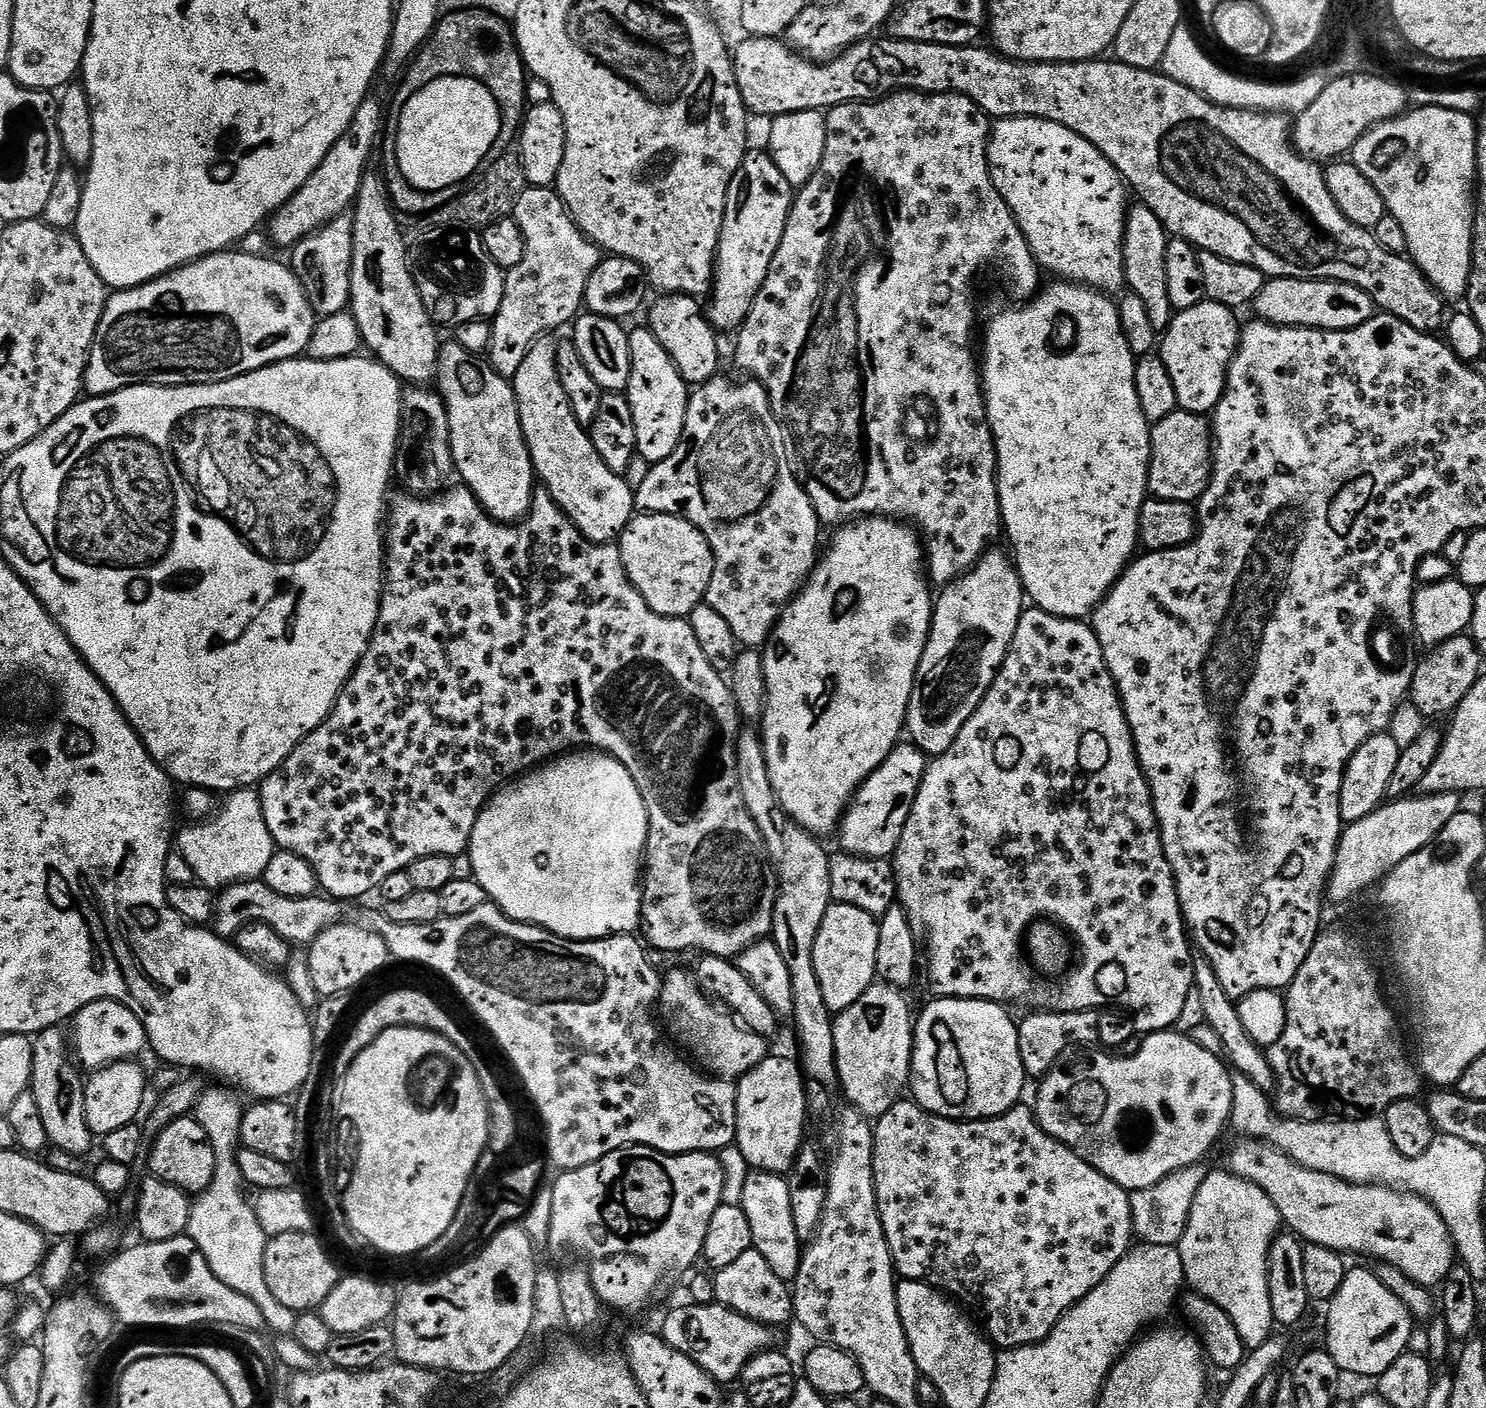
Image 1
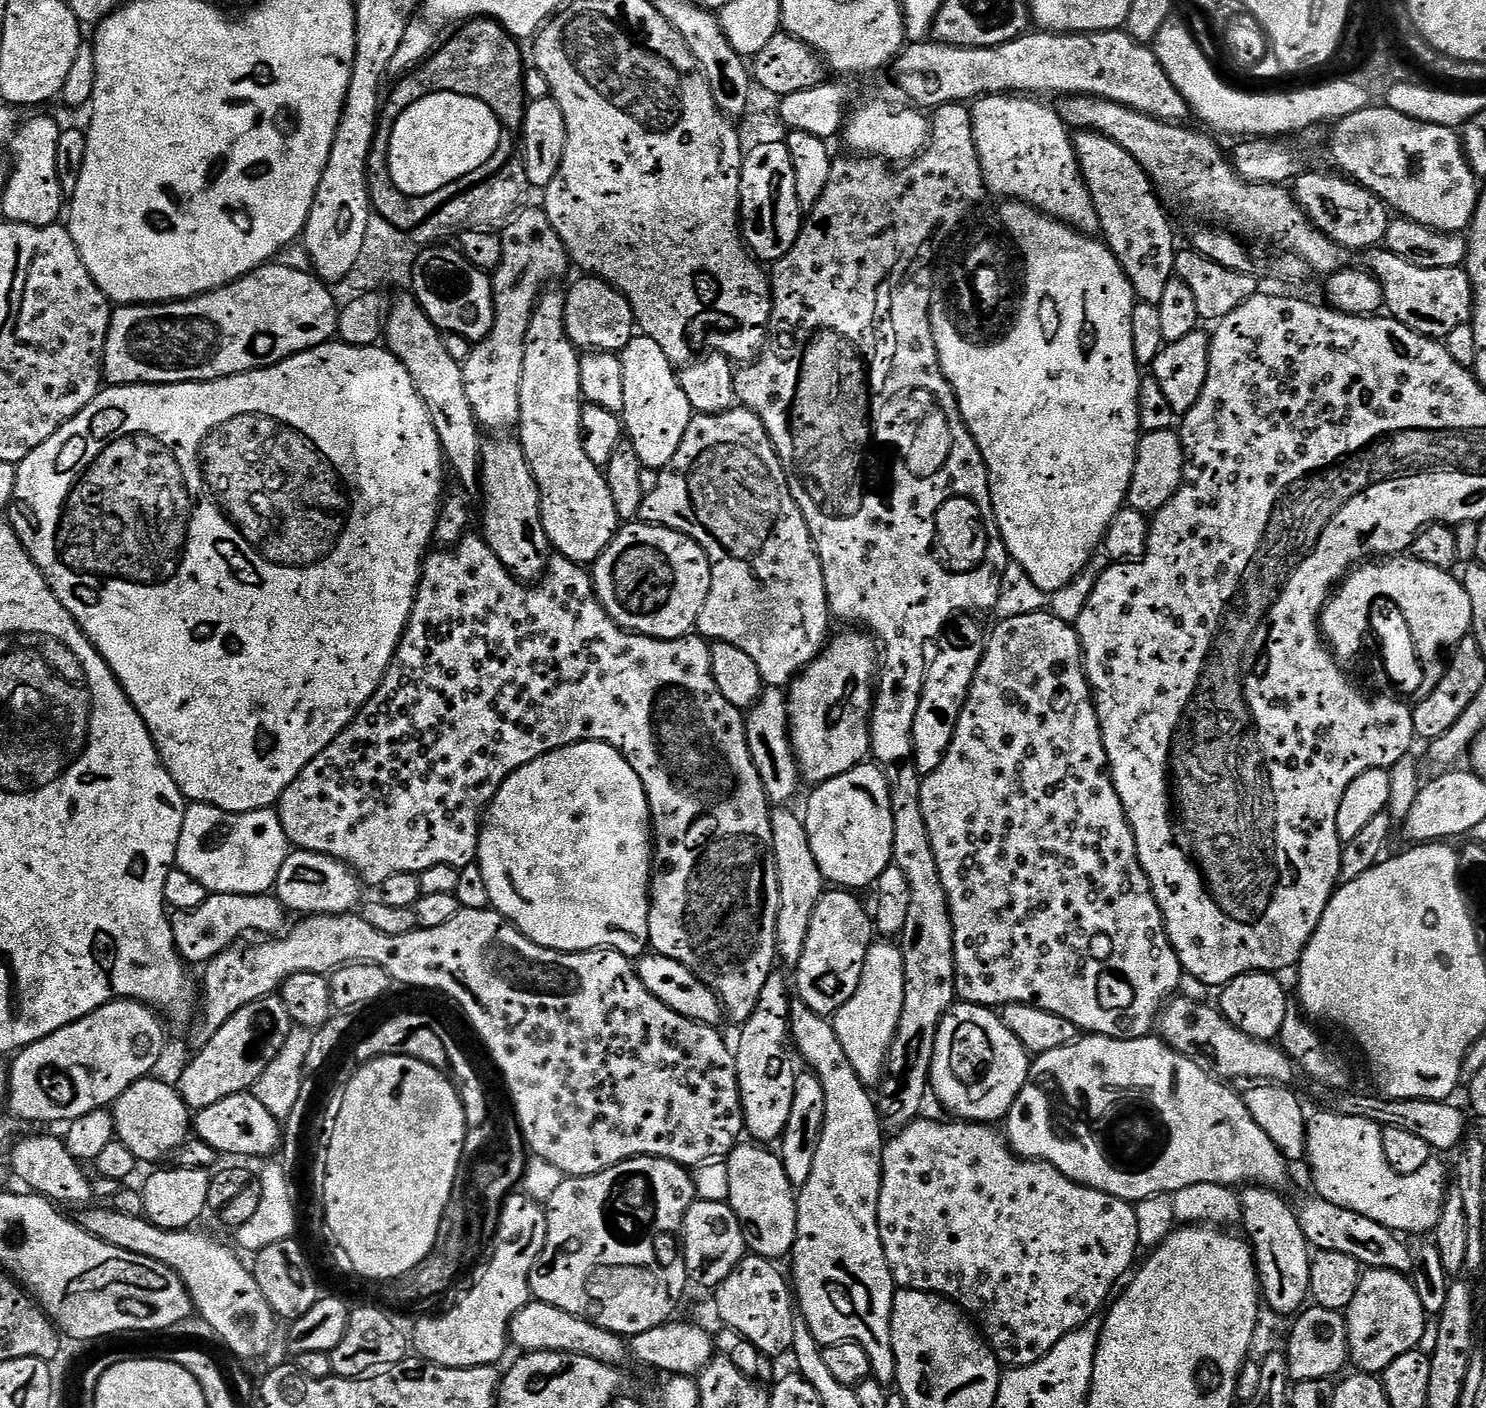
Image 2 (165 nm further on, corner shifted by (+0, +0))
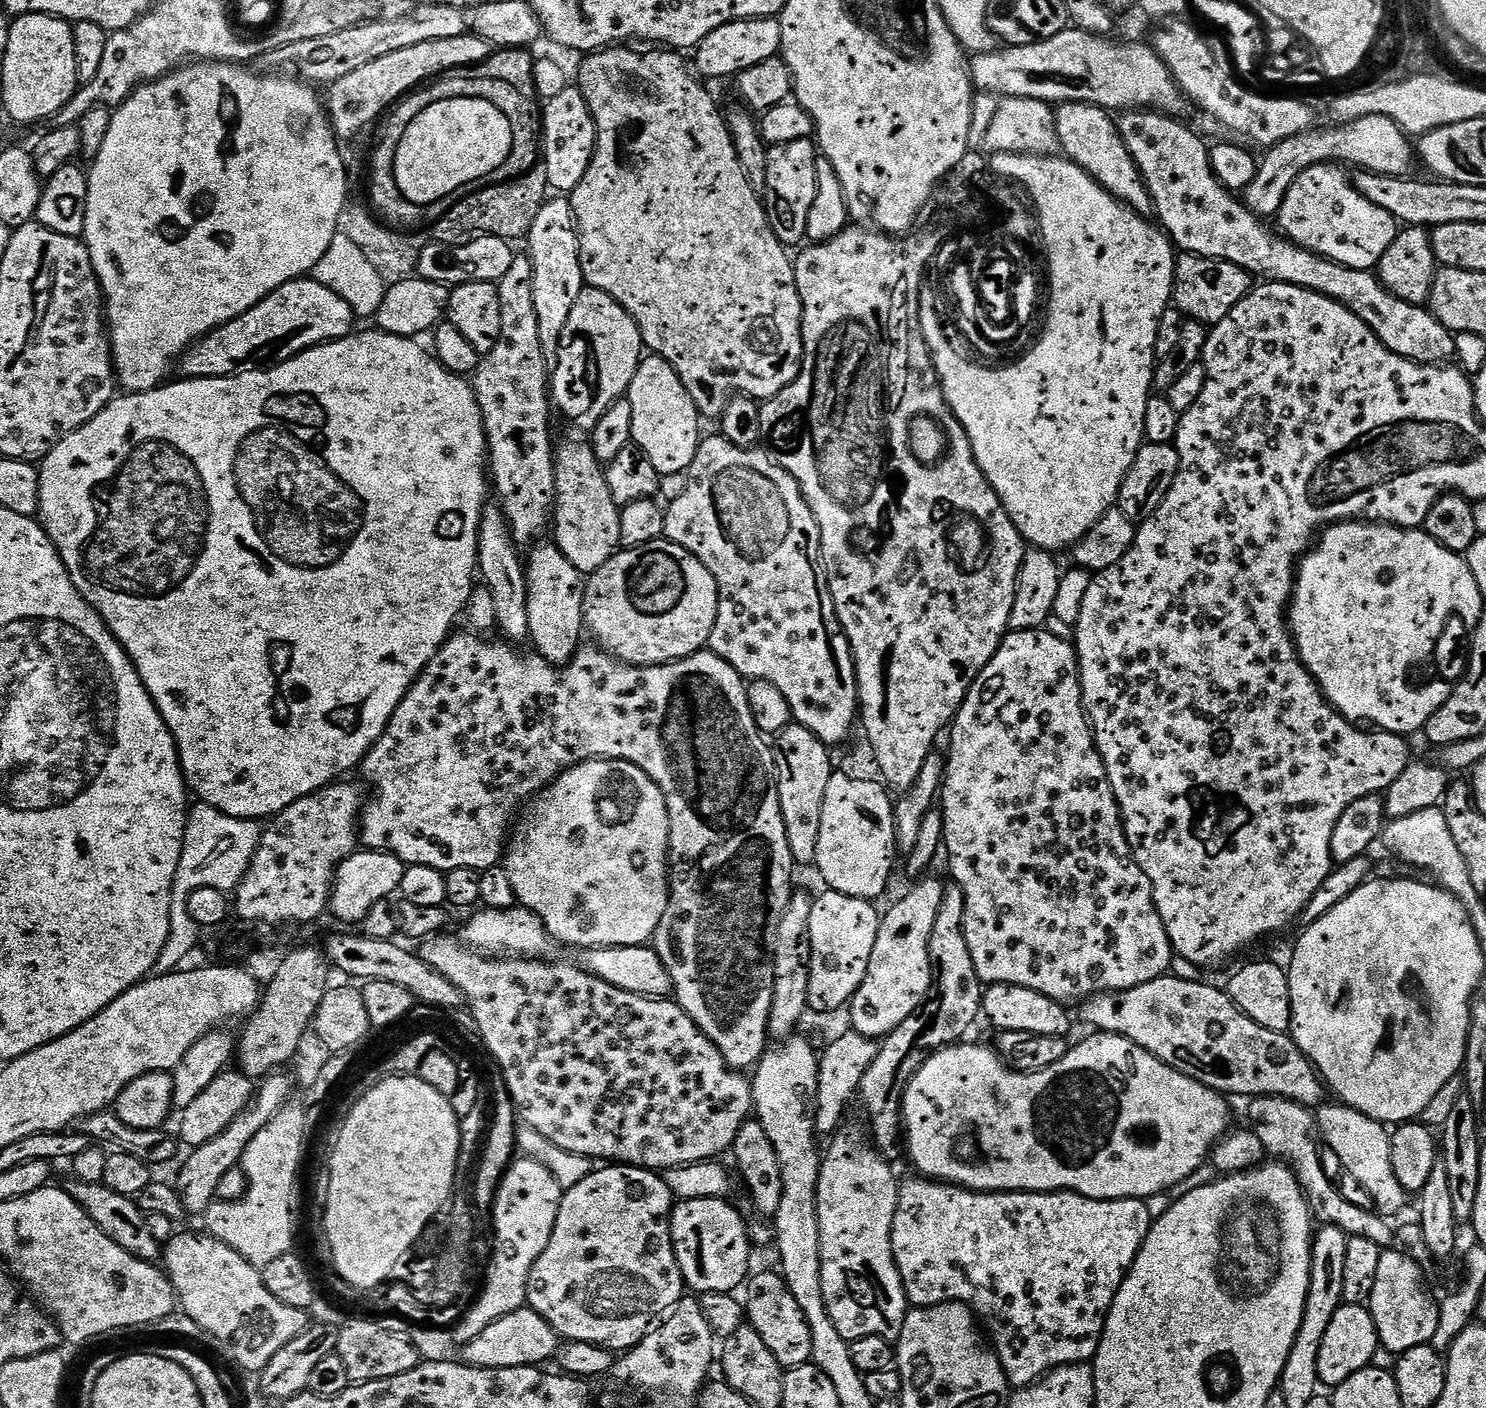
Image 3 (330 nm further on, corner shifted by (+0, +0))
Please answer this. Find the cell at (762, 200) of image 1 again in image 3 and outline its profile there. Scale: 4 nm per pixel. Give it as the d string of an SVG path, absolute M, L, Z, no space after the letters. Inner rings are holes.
M811 139L785 144L773 144L768 150L766 162L766 186L762 193L768 221L781 244L793 246L806 237L806 218L810 218L810 206L814 206L816 193L816 162L818 148Z

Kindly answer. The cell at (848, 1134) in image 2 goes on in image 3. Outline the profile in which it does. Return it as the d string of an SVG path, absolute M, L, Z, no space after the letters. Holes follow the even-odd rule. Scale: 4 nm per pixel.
M851 1122L845 1123L835 1136L831 1137L832 1144L823 1153L820 1161L820 1173L818 1174L818 1234L822 1242L822 1294L824 1295L824 1305L828 1307L830 1318L836 1321L838 1330L846 1338L857 1340L858 1338L866 1338L870 1334L878 1334L879 1336L888 1336L892 1333L900 1333L904 1320L908 1317L910 1305L908 1296L904 1292L904 1283L900 1277L900 1271L896 1265L894 1258L894 1250L892 1249L892 1227L894 1226L894 1214L898 1206L898 1198L900 1197L900 1184L896 1176L892 1173L893 1165L880 1155L880 1151L876 1149L876 1145L872 1143L869 1133L863 1127L860 1128Z

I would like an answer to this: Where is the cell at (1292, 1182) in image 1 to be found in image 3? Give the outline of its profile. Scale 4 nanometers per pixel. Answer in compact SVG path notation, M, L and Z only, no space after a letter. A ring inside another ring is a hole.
M1092 1034L1088 1044L1073 1043L1064 1059L1031 1074L1017 1074L1005 1063L999 1051L992 1049L991 1052L984 1044L968 1043L953 1044L935 1052L920 1067L920 1075L912 1079L904 1092L902 1107L906 1152L912 1155L912 1164L920 1171L917 1173L929 1180L978 1192L1076 1192L1089 1198L1147 1198L1159 1192L1168 1192L1178 1182L1190 1178L1190 1174L1209 1159L1210 1150L1225 1135L1224 1124L1232 1120L1232 1112L1224 1108L1225 1097L1221 1093L1211 1091L1194 1078L1177 1074L1173 1068L1167 1068L1161 1060L1144 1052L1142 1046L1130 1044L1121 1036Z

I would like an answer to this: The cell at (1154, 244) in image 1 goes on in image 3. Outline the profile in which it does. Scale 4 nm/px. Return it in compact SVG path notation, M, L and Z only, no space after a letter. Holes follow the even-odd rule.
M1082 102L1061 104L1055 109L1055 113L1056 142L1059 151L1082 170L1086 170L1086 174L1094 177L1115 200L1127 204L1135 212L1151 213L1152 195L1144 185L1144 175L1138 170L1130 150L1126 150L1126 142L1122 142L1113 113L1107 108Z

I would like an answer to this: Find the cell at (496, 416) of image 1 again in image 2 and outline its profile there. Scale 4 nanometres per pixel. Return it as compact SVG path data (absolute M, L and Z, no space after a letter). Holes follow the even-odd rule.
M496 438L496 441L491 444L491 442L485 443L484 445L484 461L480 464L480 474L482 479L482 493L484 492L486 496L486 502L484 504L484 508L486 510L484 514L484 520L488 523L488 532L486 531L486 539L488 545L492 547L494 550L494 554L504 566L506 566L509 572L512 573L513 576L516 577L517 580L521 582L536 582L541 579L547 573L548 565L554 556L554 549L552 547L552 541L548 539L548 535L546 534L546 526L542 522L542 506L540 505L540 487L538 486L538 482L534 478L534 474L532 473L532 468L528 464L528 459L526 458L526 454L524 453L524 448L518 443L515 439L512 440L500 440L504 438Z

